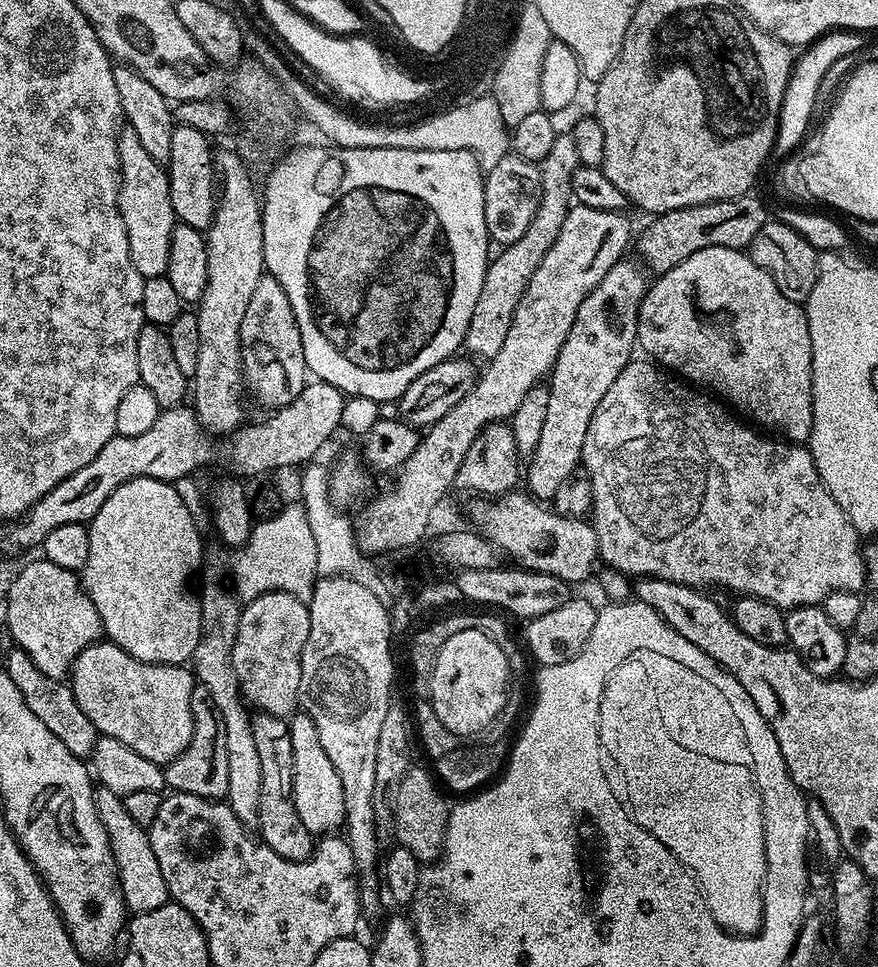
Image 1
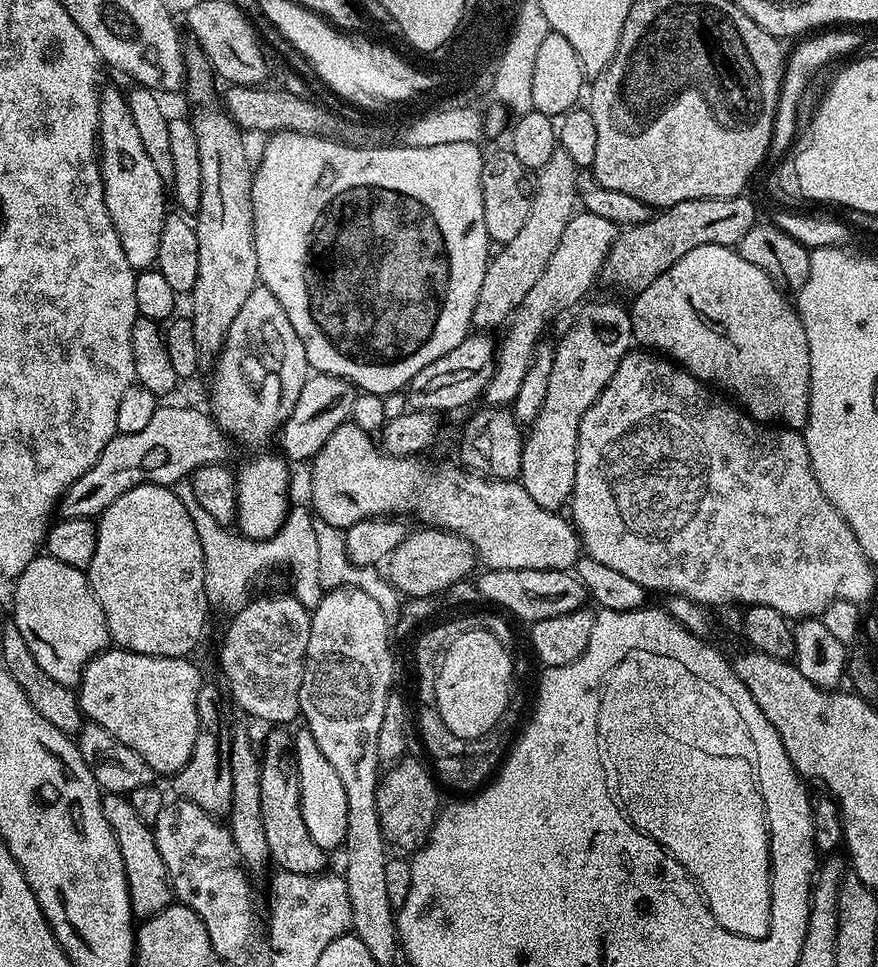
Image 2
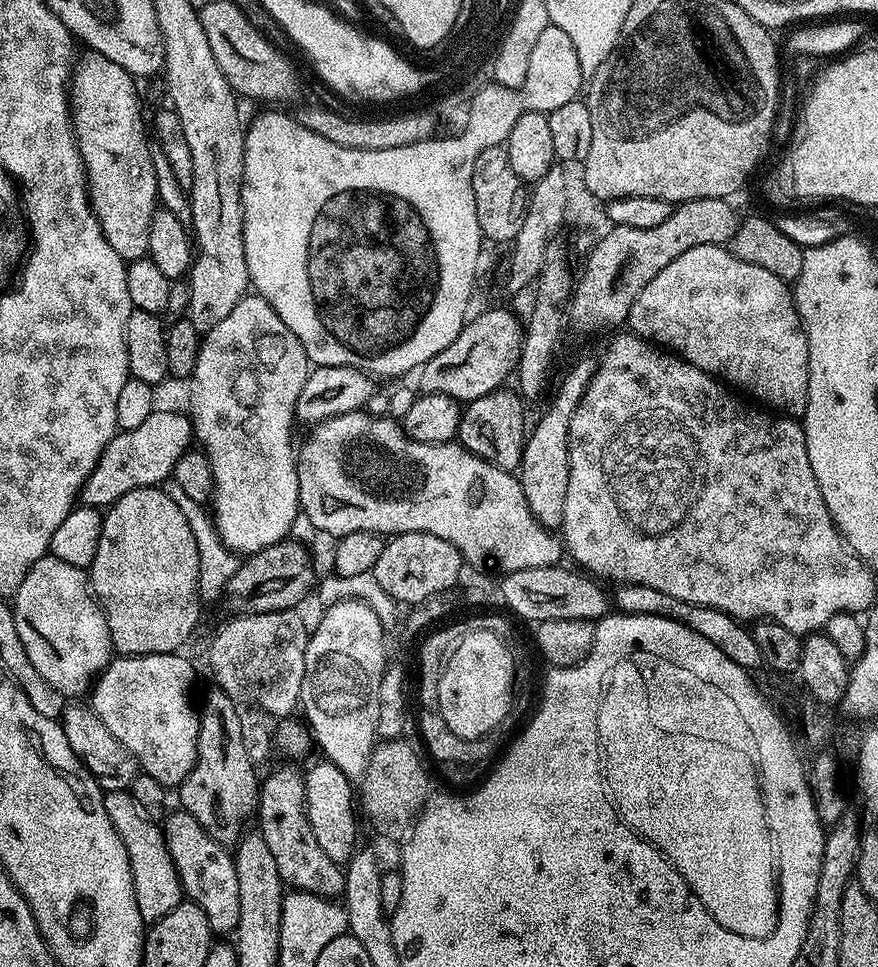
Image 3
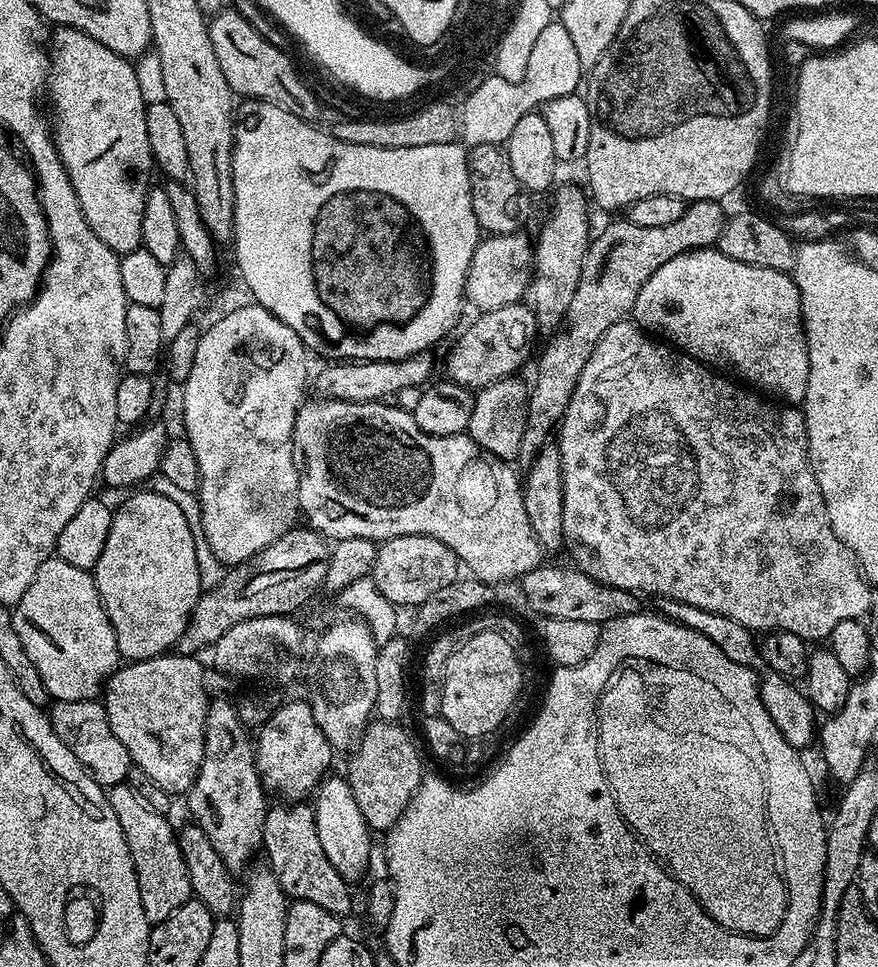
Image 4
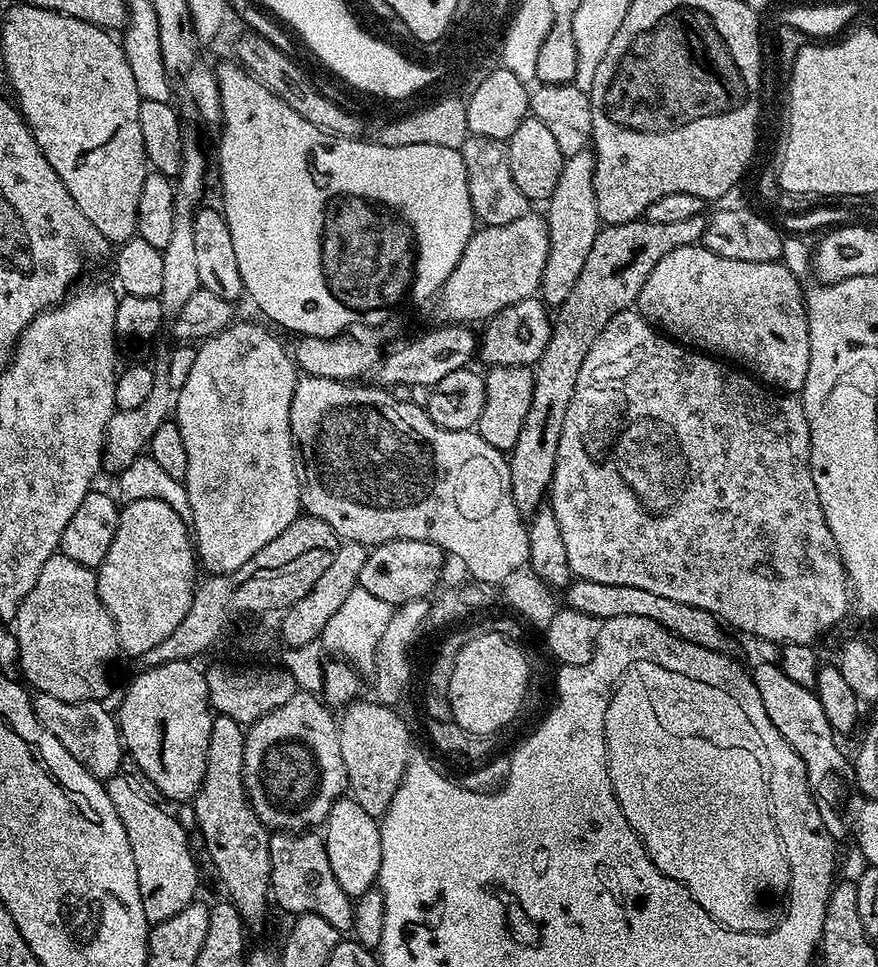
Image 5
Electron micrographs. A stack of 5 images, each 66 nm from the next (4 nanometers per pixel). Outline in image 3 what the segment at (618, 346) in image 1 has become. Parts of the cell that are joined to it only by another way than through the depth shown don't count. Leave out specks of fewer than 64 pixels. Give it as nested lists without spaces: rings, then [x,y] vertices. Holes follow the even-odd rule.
[[[576,360],[560,376],[556,384],[556,393],[552,401],[544,408],[544,413],[536,420],[536,429],[527,433],[524,441],[524,453],[520,459],[518,479],[522,486],[522,494],[526,494],[526,506],[530,506],[530,514],[538,518],[544,528],[556,530],[563,525],[566,510],[566,486],[570,482],[570,458],[568,457],[568,435],[570,434],[570,418],[574,418],[574,410],[579,406],[582,394],[588,389],[597,361]]]

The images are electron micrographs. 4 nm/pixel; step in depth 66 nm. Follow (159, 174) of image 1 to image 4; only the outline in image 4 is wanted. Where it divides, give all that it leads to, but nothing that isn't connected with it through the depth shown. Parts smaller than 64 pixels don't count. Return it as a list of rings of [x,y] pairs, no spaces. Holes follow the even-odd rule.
[[[60,26],[55,31],[52,48],[50,44],[46,96],[52,99],[50,116],[54,121],[54,139],[60,161],[74,186],[74,194],[78,194],[90,230],[94,230],[94,234],[117,254],[132,252],[141,247],[142,210],[154,173],[150,138],[146,138],[146,105],[142,90],[138,90],[136,65],[129,57],[114,54],[114,50],[102,46],[102,42],[77,28]]]

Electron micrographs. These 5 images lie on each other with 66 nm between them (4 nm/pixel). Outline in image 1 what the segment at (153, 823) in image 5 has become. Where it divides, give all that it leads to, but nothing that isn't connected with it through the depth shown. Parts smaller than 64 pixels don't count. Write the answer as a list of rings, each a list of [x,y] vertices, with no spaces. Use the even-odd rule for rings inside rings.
[[[97,787],[95,794],[96,813],[106,830],[110,850],[114,854],[116,876],[120,879],[120,892],[124,896],[125,909],[132,914],[158,910],[158,906],[169,903],[170,897],[166,878],[162,878],[162,870],[158,867],[158,858],[154,858],[154,850],[150,846],[146,829],[138,826],[134,818],[130,818],[122,797],[114,794],[114,790]]]

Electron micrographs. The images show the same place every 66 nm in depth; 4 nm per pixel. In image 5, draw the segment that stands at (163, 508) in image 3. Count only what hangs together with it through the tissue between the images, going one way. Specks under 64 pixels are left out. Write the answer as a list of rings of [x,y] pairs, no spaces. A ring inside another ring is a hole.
[[[146,498],[140,501],[127,501],[121,507],[118,530],[114,534],[114,542],[110,542],[110,550],[106,550],[106,558],[100,563],[96,572],[96,589],[100,601],[112,615],[112,621],[118,634],[121,653],[128,658],[135,658],[145,650],[158,646],[186,618],[186,610],[190,610],[192,593],[198,583],[198,556],[194,551],[194,540],[190,535],[189,525],[182,522],[179,515],[164,501]]]

